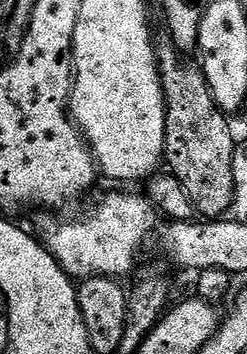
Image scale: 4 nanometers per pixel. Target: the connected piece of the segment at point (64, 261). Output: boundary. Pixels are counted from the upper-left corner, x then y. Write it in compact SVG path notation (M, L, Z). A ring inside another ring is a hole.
M107 193L84 217L76 221L58 221L58 216L43 215L39 233L47 250L72 279L109 277L124 279L135 269L135 260L147 241L147 236L161 221L160 214L146 196L135 193Z

